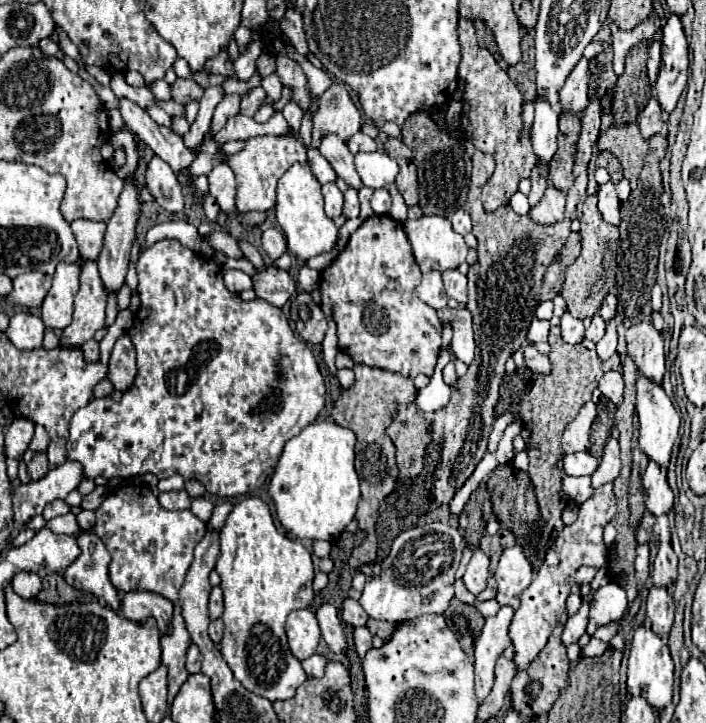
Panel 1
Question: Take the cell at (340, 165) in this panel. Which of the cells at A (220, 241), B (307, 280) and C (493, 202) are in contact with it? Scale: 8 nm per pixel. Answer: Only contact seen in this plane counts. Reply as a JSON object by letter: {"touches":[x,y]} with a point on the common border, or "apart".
{"A":"apart","B":"apart","C":"apart"}

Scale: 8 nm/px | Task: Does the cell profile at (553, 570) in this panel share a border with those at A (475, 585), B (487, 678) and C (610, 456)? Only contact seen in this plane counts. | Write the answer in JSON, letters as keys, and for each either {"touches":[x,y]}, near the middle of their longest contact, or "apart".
{"A":"apart","B":{"touches":[508,628]},"C":{"touches":[603,484]}}

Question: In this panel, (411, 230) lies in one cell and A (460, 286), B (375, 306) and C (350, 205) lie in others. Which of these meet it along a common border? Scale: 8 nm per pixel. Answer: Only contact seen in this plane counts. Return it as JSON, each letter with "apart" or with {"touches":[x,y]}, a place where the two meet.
{"A":{"touches":[448,269]},"B":{"touches":[411,249]},"C":"apart"}

